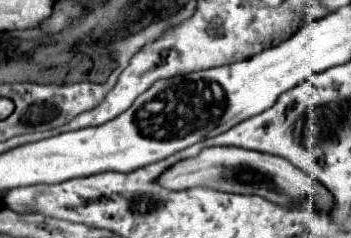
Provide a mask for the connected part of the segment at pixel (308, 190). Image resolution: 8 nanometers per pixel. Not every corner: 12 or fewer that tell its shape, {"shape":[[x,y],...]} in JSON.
{"shape":[[204,148],[158,178],[170,190],[210,186],[282,206],[334,200],[288,160]]}

